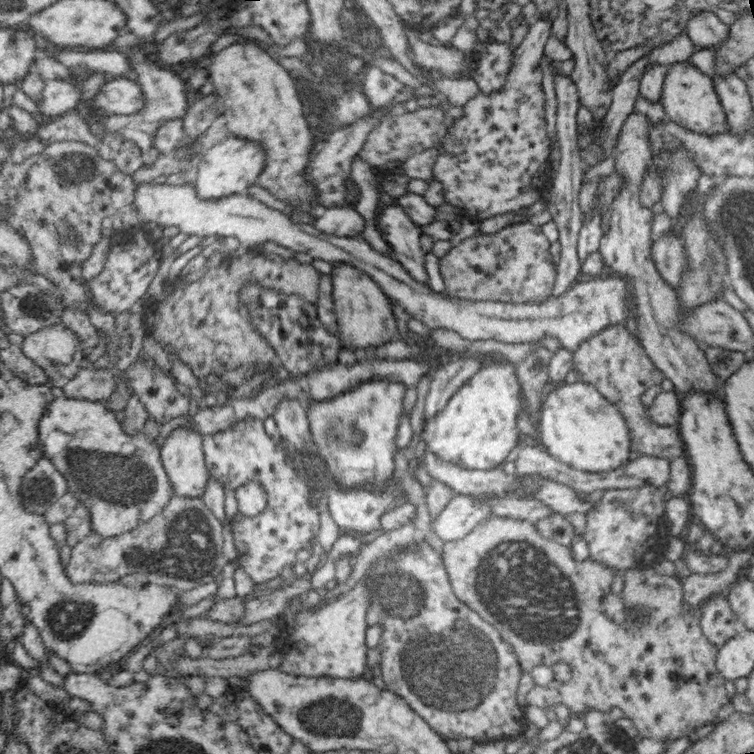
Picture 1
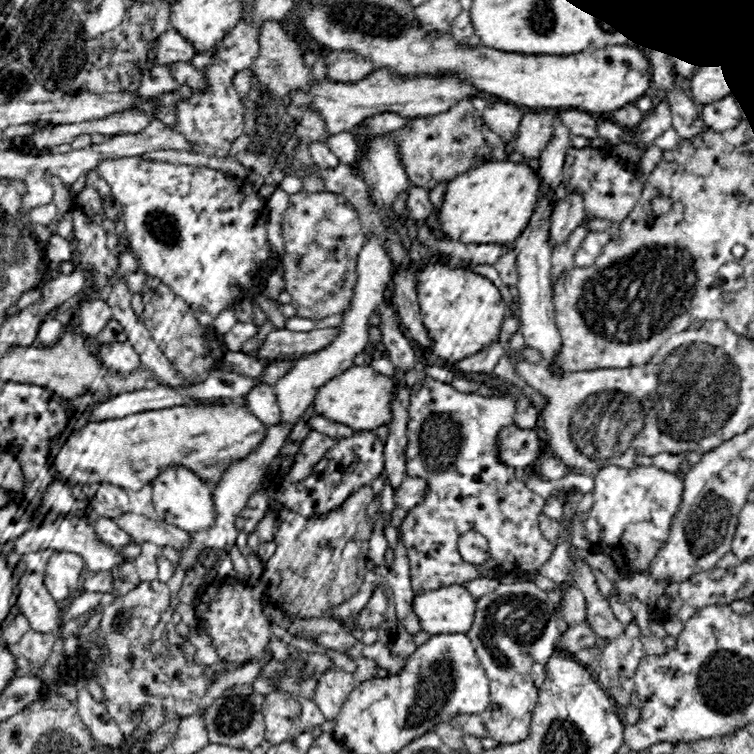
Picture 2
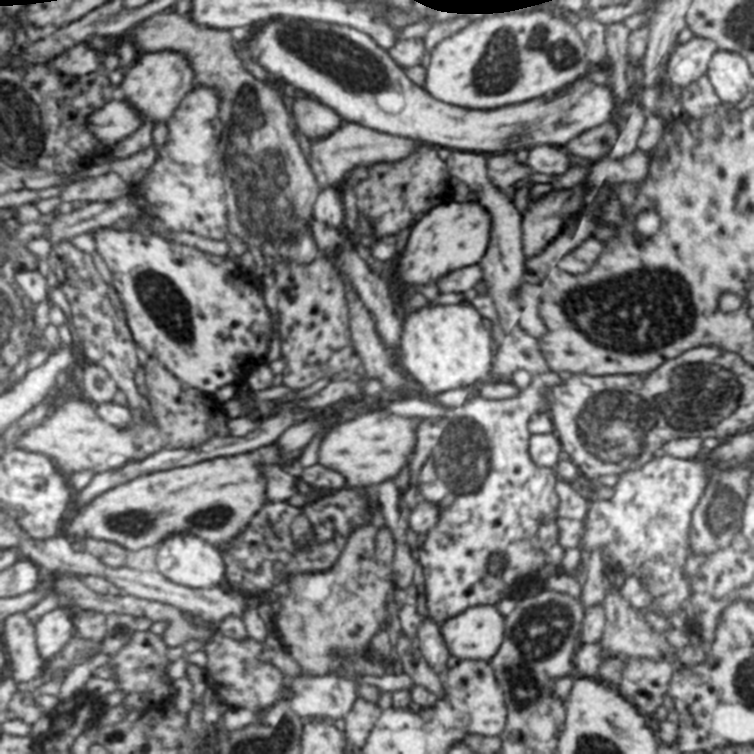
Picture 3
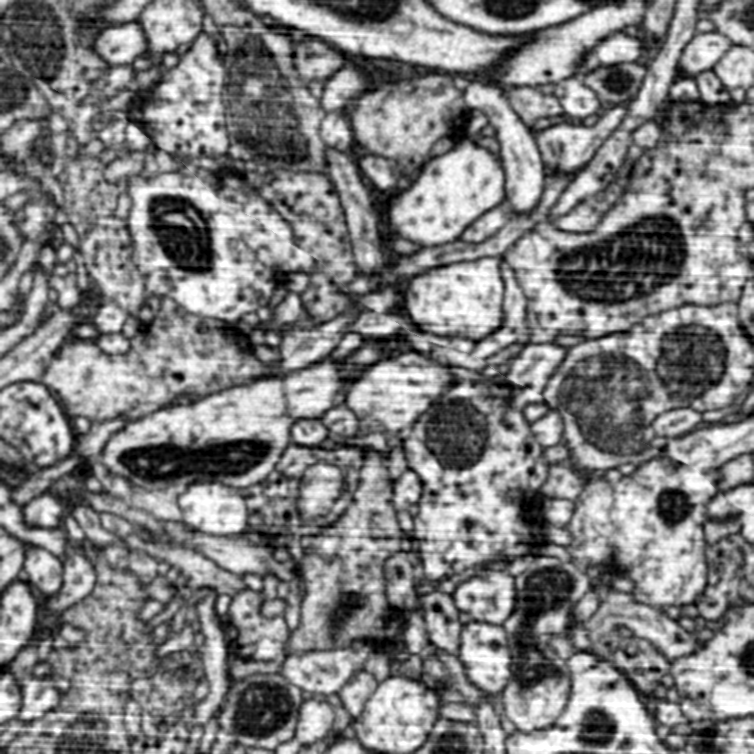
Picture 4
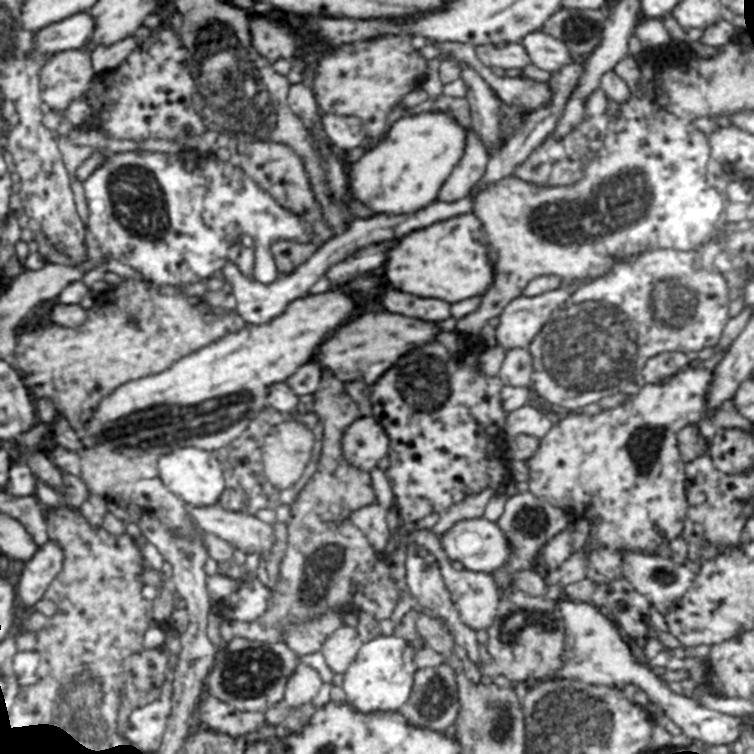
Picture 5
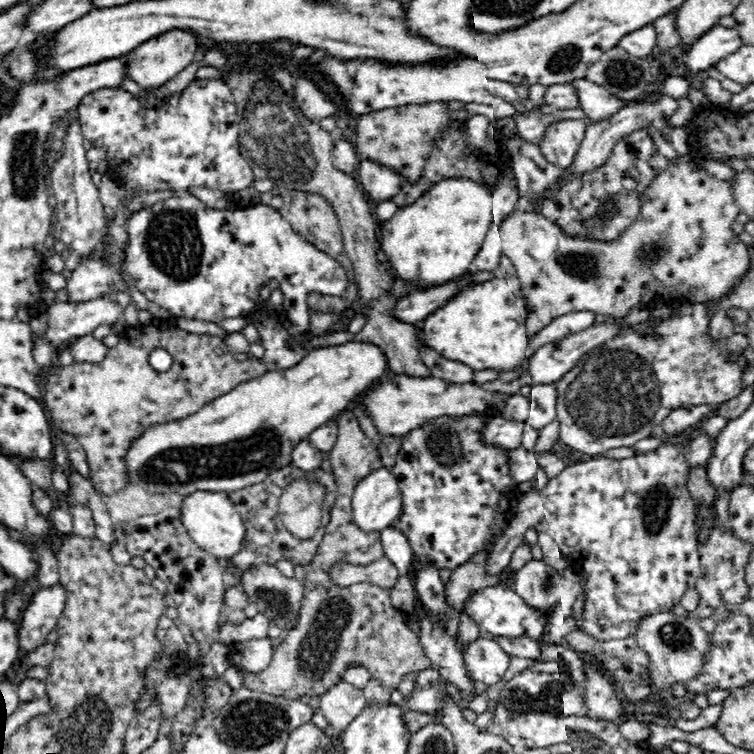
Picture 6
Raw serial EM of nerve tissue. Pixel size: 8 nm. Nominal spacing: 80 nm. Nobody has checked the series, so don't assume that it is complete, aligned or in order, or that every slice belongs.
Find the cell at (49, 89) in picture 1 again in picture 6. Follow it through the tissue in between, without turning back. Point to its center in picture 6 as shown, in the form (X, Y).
(18, 560)

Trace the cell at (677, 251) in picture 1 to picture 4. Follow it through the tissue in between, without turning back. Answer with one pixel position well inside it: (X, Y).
(315, 61)

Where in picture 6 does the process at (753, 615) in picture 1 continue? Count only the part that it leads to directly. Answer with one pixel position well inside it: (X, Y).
(721, 42)

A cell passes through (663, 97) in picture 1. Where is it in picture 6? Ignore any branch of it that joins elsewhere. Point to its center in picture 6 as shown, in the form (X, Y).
(158, 60)

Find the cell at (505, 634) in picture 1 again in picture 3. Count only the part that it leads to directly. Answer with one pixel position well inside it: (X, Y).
(659, 301)

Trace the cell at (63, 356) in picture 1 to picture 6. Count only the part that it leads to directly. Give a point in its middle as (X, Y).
(303, 742)

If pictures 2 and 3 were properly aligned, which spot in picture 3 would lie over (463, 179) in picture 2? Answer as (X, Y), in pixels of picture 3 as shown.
(432, 216)

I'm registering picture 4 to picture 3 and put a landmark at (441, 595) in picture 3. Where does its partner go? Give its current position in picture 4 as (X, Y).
(442, 560)

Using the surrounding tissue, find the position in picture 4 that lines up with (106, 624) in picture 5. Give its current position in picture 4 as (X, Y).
(122, 654)

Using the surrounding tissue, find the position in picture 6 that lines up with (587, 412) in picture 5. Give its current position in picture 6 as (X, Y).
(606, 457)

